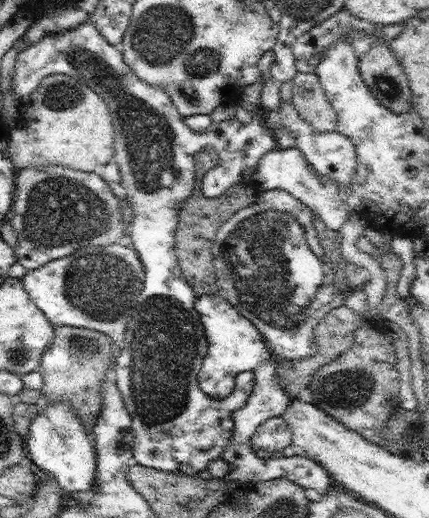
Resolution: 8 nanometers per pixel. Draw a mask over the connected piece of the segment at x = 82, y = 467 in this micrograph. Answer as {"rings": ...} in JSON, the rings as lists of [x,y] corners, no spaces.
{"rings":[[[42,396],[39,403],[44,406],[44,410],[41,413],[37,413],[33,417],[31,425],[29,425],[29,435],[27,435],[27,440],[25,440],[27,457],[41,470],[46,470],[53,474],[53,478],[63,488],[66,497],[74,492],[91,492],[91,490],[94,490],[94,484],[96,484],[96,478],[98,478],[92,434],[77,419],[77,415],[75,415],[75,411],[71,408],[69,401],[61,401],[57,405],[49,405],[49,402],[45,402],[45,396]]]}

